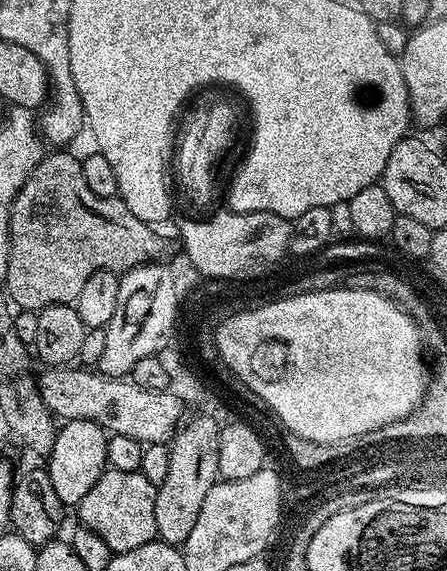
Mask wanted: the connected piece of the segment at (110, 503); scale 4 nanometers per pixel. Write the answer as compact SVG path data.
M106 469L98 481L94 481L94 489L82 497L78 504L80 511L79 526L90 529L106 541L106 545L117 555L130 549L138 549L138 545L146 545L157 538L154 525L154 501L156 489L138 470L134 473L122 473Z

